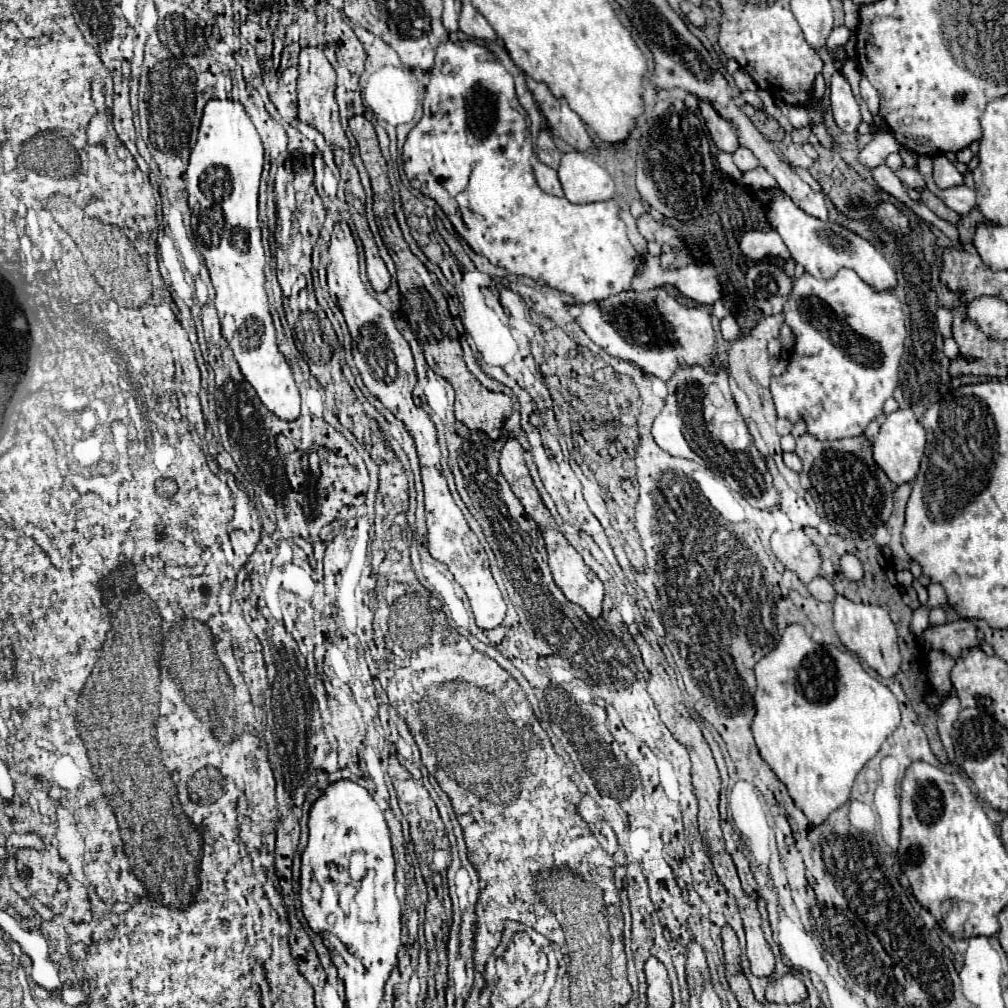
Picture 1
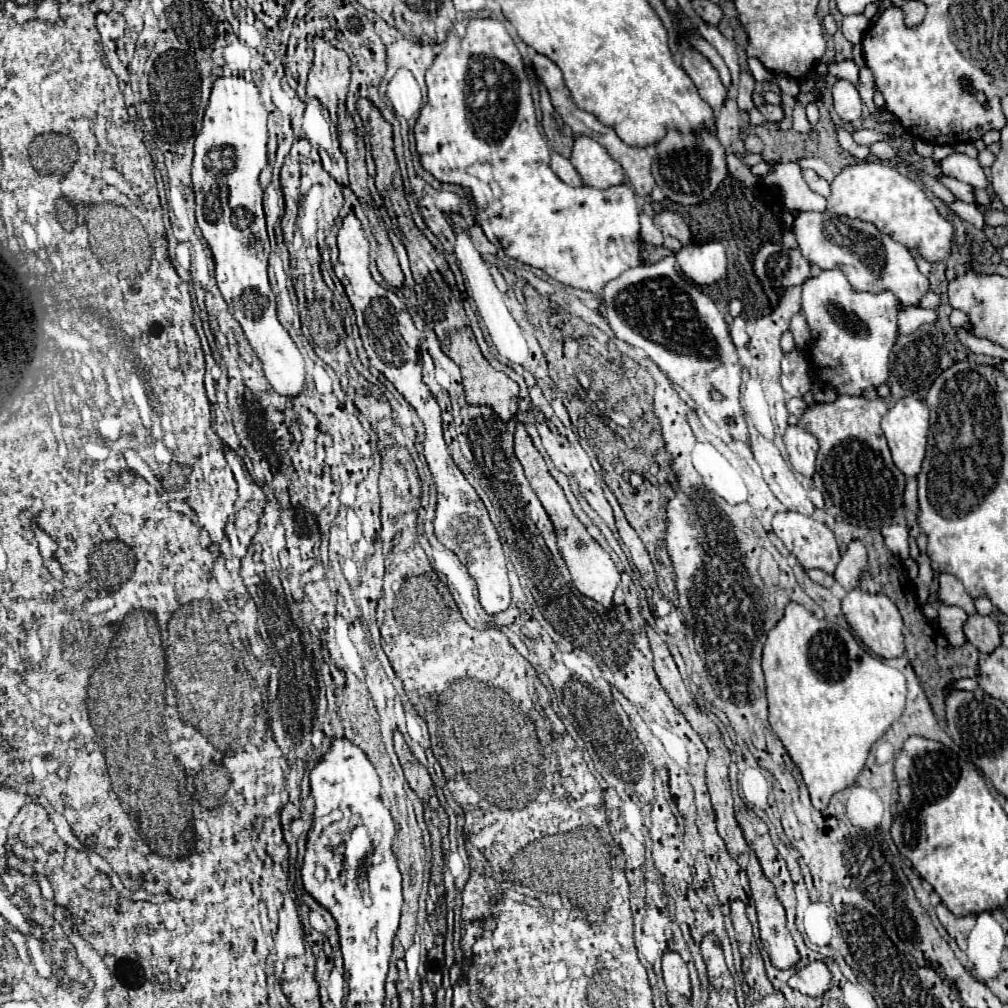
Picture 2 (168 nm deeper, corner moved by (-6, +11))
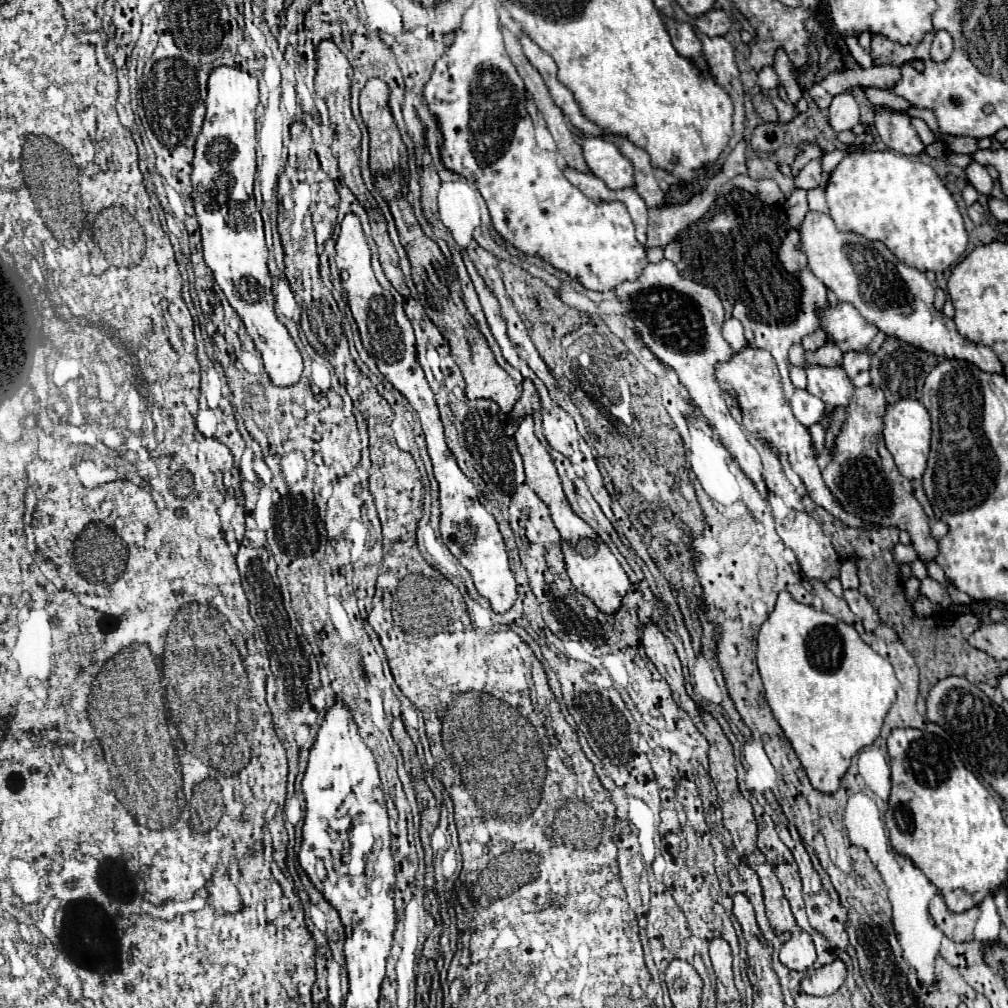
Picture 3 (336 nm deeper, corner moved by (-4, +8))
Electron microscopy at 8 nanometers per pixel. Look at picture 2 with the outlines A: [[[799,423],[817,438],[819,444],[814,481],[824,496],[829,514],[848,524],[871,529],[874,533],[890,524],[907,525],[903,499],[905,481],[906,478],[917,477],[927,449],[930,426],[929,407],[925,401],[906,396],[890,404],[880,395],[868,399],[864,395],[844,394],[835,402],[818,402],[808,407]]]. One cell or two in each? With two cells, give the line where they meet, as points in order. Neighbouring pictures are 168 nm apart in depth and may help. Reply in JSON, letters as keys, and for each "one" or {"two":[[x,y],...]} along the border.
{"A":{"two":[[890,404],[881,418],[880,426],[892,461],[905,478]]}}

